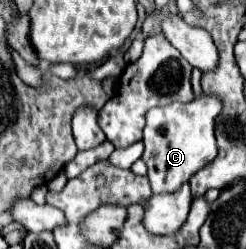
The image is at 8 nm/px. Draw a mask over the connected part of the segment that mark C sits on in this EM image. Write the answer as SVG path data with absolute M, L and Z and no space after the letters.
M201 93L189 103L169 103L147 111L147 125L143 129L145 153L141 159L147 165L147 177L153 193L177 191L181 183L189 181L193 173L217 157L215 119L221 113L221 107L223 103L217 95Z

